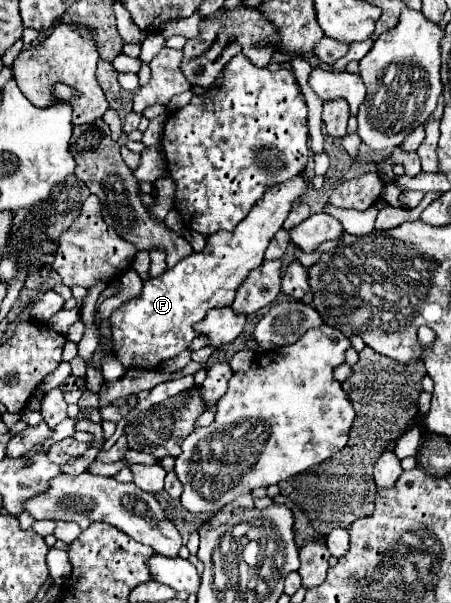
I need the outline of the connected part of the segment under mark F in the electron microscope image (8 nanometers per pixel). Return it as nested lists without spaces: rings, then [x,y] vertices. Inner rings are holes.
[[[303,172],[283,184],[275,184],[275,188],[269,188],[265,196],[259,198],[259,204],[251,208],[249,216],[241,220],[235,230],[219,230],[211,234],[203,252],[187,256],[171,270],[165,270],[161,276],[145,282],[143,292],[123,304],[123,308],[109,318],[115,344],[113,356],[123,360],[125,366],[155,370],[159,362],[169,360],[185,350],[187,344],[197,338],[193,324],[201,322],[211,308],[233,304],[239,284],[243,284],[253,268],[261,266],[271,238],[283,228],[291,206],[303,196],[307,186],[309,182],[305,180]]]

